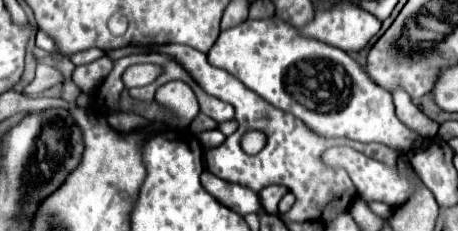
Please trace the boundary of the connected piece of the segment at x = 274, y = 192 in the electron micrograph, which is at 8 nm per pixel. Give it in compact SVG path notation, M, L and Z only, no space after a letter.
M267 186L267 188L263 188L263 190L259 192L263 210L269 212L269 214L279 214L279 212L277 212L277 204L279 204L279 200L283 198L285 192L287 192L285 186Z

